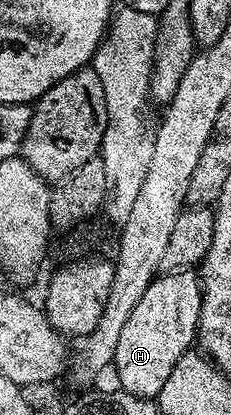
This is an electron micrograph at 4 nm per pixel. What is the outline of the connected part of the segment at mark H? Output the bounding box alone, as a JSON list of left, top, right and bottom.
[112,271,201,398]

